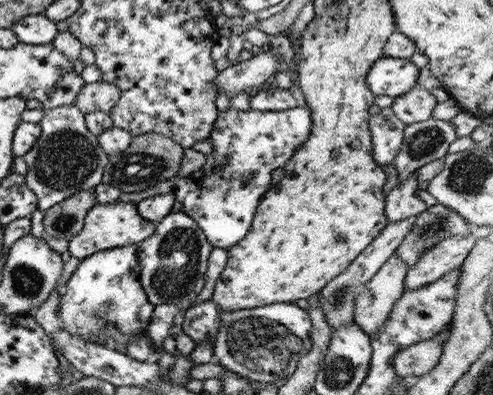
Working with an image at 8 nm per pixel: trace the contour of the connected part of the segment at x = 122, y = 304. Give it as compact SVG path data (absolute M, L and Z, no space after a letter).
M131 244L102 250L80 261L59 294L58 314L68 324L65 331L97 345L109 346L109 338L105 338L105 327L109 325L115 325L123 333L147 330L156 306L149 302L140 281L137 248L138 244Z

